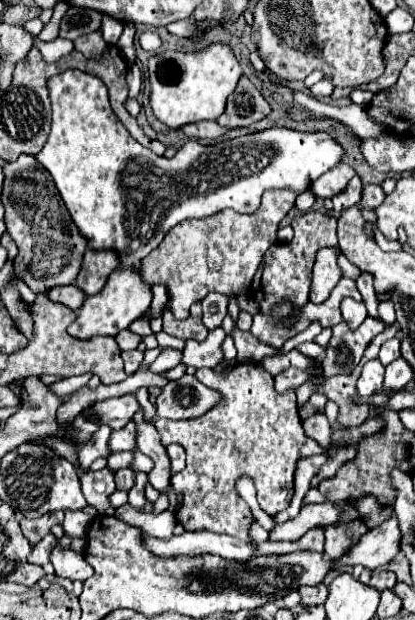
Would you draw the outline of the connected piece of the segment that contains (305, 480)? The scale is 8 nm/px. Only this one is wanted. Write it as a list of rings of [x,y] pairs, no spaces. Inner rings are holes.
[[[318,454],[318,456],[308,456],[308,458],[300,458],[298,464],[296,464],[296,474],[294,474],[294,496],[292,496],[292,502],[290,502],[290,508],[284,510],[284,512],[278,513],[278,516],[274,516],[274,520],[278,524],[294,518],[300,508],[302,508],[302,498],[304,494],[310,490],[310,480],[312,476],[316,474],[316,470],[326,462],[326,454]]]

